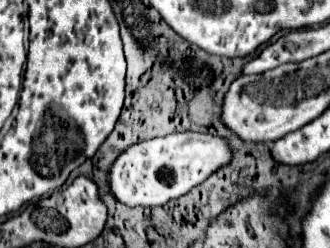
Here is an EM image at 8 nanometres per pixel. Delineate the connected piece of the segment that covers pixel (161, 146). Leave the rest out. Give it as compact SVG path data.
M182 132L146 142L136 142L126 148L108 170L108 190L124 206L164 206L166 202L184 196L194 186L204 182L220 166L232 158L228 144L212 134Z

